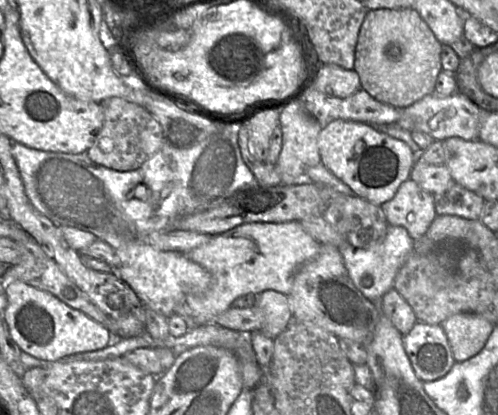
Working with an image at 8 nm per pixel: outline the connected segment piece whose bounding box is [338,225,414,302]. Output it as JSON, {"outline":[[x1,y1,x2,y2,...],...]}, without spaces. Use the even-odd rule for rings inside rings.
{"outline":[[389,225,382,241,367,249,355,248,347,241,343,242,338,250,342,255,348,276,355,287,369,300,379,302,382,296,393,287,395,275,410,253,414,240,407,230,401,226],[371,276,372,285,365,286,362,279]]}

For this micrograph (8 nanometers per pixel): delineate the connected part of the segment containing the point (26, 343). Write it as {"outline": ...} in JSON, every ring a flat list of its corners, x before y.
{"outline":[[21,281,6,283,8,304,3,318,9,333,19,348,43,361,54,362,64,357,105,348,110,331,80,310,62,302,53,294]]}

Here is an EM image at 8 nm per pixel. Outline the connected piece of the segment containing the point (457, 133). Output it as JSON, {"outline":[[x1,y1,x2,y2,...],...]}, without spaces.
{"outline":[[457,91,445,97,435,93,424,96,413,104,402,108,395,123,408,132,425,132,434,140,443,141,450,137,474,140,478,139,480,119,481,109,468,97]]}

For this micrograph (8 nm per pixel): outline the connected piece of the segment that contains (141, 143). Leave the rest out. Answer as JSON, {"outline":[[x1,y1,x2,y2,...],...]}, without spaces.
{"outline":[[110,97,100,102,104,114,104,124,92,146,88,157,95,163,117,171,139,169,164,143,162,128,157,119,144,107,120,97]]}

